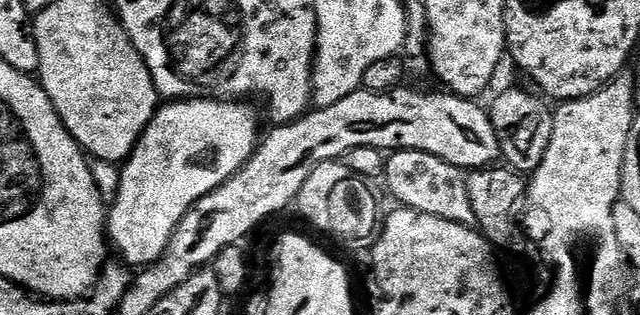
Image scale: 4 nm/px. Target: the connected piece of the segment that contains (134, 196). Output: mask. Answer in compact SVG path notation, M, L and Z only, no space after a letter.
M179 99L159 106L121 168L118 196L108 211L109 242L131 268L157 263L190 206L227 183L254 156L260 142L258 115L248 104Z

